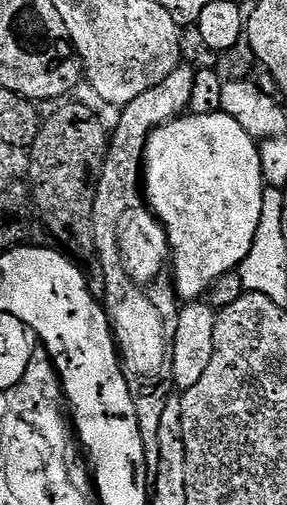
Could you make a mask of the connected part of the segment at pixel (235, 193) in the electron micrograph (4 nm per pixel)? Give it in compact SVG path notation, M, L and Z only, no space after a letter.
M214 109L210 115L193 114L186 113L180 119L172 119L170 123L165 123L159 129L151 132L145 146L145 158L143 160L143 195L144 198L149 198L148 209L156 215L158 221L165 227L171 252L171 274L176 287L177 298L181 301L200 300L220 275L240 268L242 261L247 257L247 253L251 253L251 241L255 241L255 229L259 229L259 213L263 213L263 193L267 186L261 172L261 152L258 140L251 138L243 129L243 125L239 125L239 121L235 121L220 109Z

